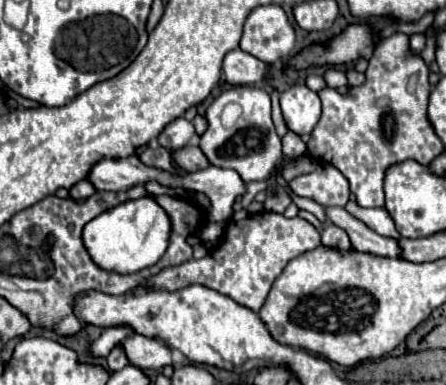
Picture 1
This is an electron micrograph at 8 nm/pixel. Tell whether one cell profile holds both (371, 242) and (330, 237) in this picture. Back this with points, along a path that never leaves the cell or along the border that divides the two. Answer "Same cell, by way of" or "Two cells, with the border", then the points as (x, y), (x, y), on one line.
Two cells, with the border (328, 221), (331, 224), (334, 224), (334, 227), (343, 229), (343, 231), (349, 236), (352, 248)

